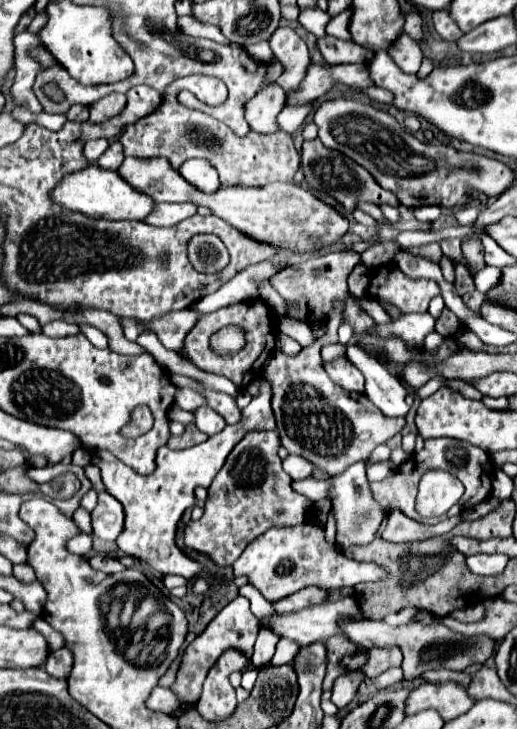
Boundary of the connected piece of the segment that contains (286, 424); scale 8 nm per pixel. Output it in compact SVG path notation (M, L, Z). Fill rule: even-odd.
M342 302L334 304L325 335L312 346L302 348L298 356L288 356L274 350L264 364L264 378L272 388L272 410L282 446L290 454L306 458L314 464L314 468L324 470L330 476L342 474L348 466L366 460L376 446L390 440L404 426L404 418L384 416L364 394L352 396L344 388L338 388L338 384L326 376L326 370L322 370L320 351L323 346L338 342L337 331L342 321L343 308Z

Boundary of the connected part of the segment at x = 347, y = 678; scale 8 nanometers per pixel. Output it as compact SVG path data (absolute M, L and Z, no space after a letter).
M346 672L342 676L338 676L334 680L334 686L332 686L332 702L338 706L338 708L344 708L350 704L350 700L354 698L356 690L358 690L358 684L364 680L366 676L362 676L362 672Z

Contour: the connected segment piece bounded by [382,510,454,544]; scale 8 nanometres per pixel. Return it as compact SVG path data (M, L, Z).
M394 510L388 516L388 526L382 534L384 540L390 542L412 542L412 540L422 540L422 538L430 538L436 534L446 534L454 528L454 518L444 518L442 522L430 526L430 524L422 524L416 520L408 520L408 516L402 516L402 512Z

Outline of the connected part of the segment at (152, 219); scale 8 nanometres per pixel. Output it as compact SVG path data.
M158 202L154 204L154 212L150 212L150 216L146 216L146 224L150 226L174 226L180 220L192 216L196 212L194 204L170 204L170 202Z

